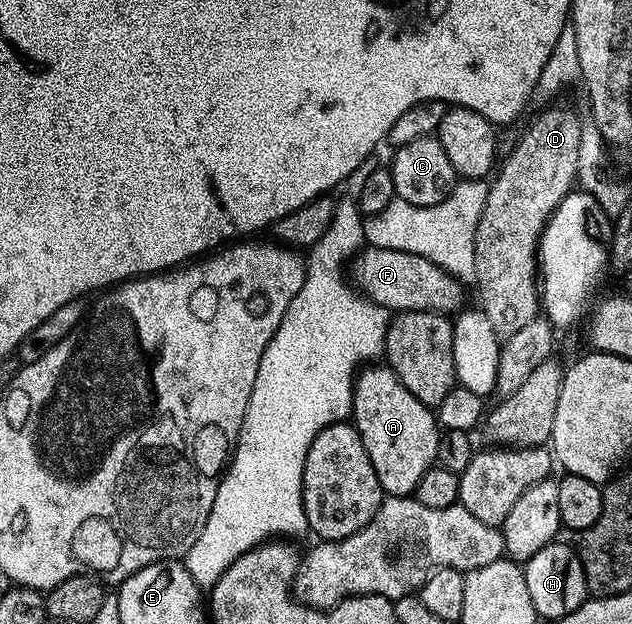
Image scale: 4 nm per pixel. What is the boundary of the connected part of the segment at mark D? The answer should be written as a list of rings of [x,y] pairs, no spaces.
[[[560,104],[549,105],[552,106],[549,110],[542,111],[529,124],[524,135],[517,140],[516,147],[509,152],[508,159],[499,163],[498,173],[491,179],[488,187],[486,208],[482,208],[482,220],[478,220],[474,244],[474,287],[480,293],[479,309],[483,310],[486,320],[490,320],[497,338],[501,340],[514,336],[514,332],[518,332],[522,324],[530,324],[530,320],[538,317],[542,306],[542,286],[538,281],[540,237],[553,210],[558,208],[566,195],[573,193],[578,182],[582,121],[580,122],[574,111],[556,105]]]

